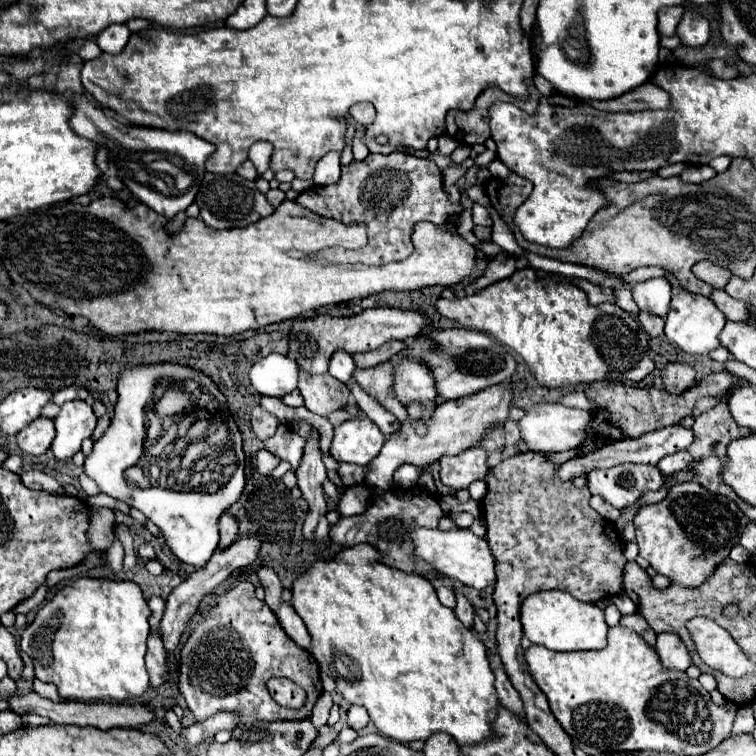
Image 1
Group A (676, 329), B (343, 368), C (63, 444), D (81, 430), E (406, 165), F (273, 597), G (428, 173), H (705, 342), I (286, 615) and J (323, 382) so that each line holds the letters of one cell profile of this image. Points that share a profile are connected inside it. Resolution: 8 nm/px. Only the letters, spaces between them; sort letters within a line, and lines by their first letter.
A H
B
C D
E G
F
I
J

